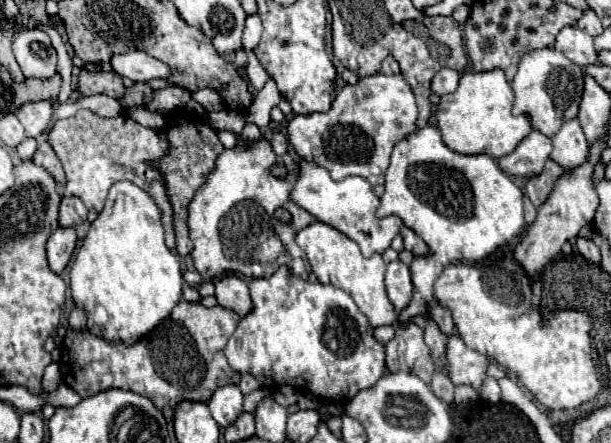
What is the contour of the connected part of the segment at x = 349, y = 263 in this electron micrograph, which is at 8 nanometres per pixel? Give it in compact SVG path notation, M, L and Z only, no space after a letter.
M313 221L305 229L301 229L295 237L295 243L305 251L317 279L321 283L331 283L337 289L343 289L345 293L349 293L355 305L359 307L359 311L367 315L371 327L397 323L397 311L385 293L385 285L383 285L385 261L381 259L379 253L375 253L369 259L363 257L359 251L359 245L353 239L345 237L341 231L321 221Z

